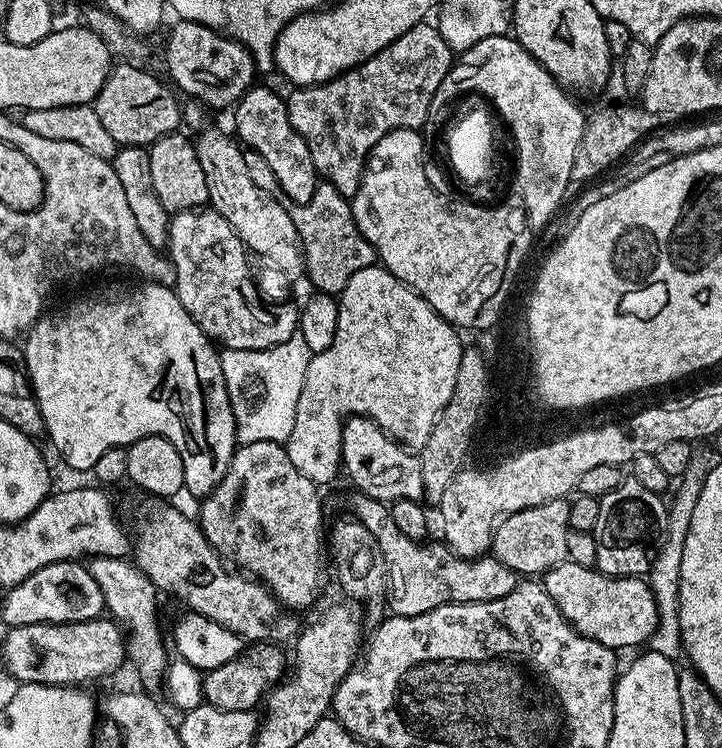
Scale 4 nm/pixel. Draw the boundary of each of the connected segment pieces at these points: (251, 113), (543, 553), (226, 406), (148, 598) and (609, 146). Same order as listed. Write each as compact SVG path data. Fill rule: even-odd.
M253 86L242 99L234 105L236 112L236 132L234 136L245 149L262 154L262 159L270 165L274 178L278 178L278 186L282 186L284 200L294 204L305 204L314 198L314 190L318 183L314 158L310 158L310 150L290 126L288 101L279 96L272 88Z
M561 498L542 502L538 506L530 506L526 510L518 510L505 516L492 529L492 547L490 555L502 566L510 566L521 577L532 578L537 574L543 574L549 568L565 563L568 559L566 550L566 538L570 531L569 501Z
M140 282L137 288L129 290L125 296L116 296L113 300L92 300L89 304L72 304L68 312L56 312L45 314L32 325L27 333L28 341L24 344L24 364L28 367L28 376L32 379L31 391L34 393L36 404L40 408L41 418L44 424L46 436L52 439L56 452L78 471L87 473L102 458L102 454L111 448L127 448L134 439L134 434L146 436L164 436L182 454L182 466L184 467L184 486L187 495L203 498L208 496L226 478L226 470L232 461L232 455L236 453L238 441L236 439L236 423L234 422L234 410L230 406L230 398L226 390L226 382L220 365L220 352L217 345L208 339L200 327L186 314L186 306L176 297L175 291L167 284L155 282Z
M93 556L86 567L94 582L98 582L98 590L102 590L107 615L126 630L125 655L136 670L139 687L149 694L159 693L167 677L170 655L166 652L160 624L156 621L158 589L131 559L123 556Z
M614 106L604 108L592 115L585 123L582 138L579 139L577 153L574 154L571 178L574 182L595 181L614 165L617 165L648 135L651 135L662 122L662 118L642 106ZM635 106L635 107L634 107Z

